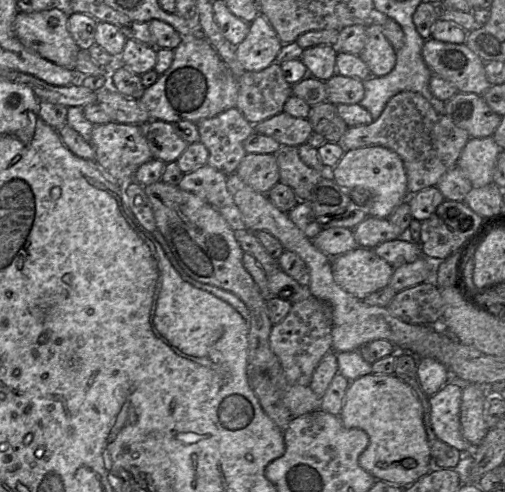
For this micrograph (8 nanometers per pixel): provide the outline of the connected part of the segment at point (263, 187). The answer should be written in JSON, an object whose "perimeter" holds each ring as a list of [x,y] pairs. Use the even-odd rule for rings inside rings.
{"perimeter":[[[246,154],[235,173],[252,189],[266,195],[280,182],[274,154]]]}

